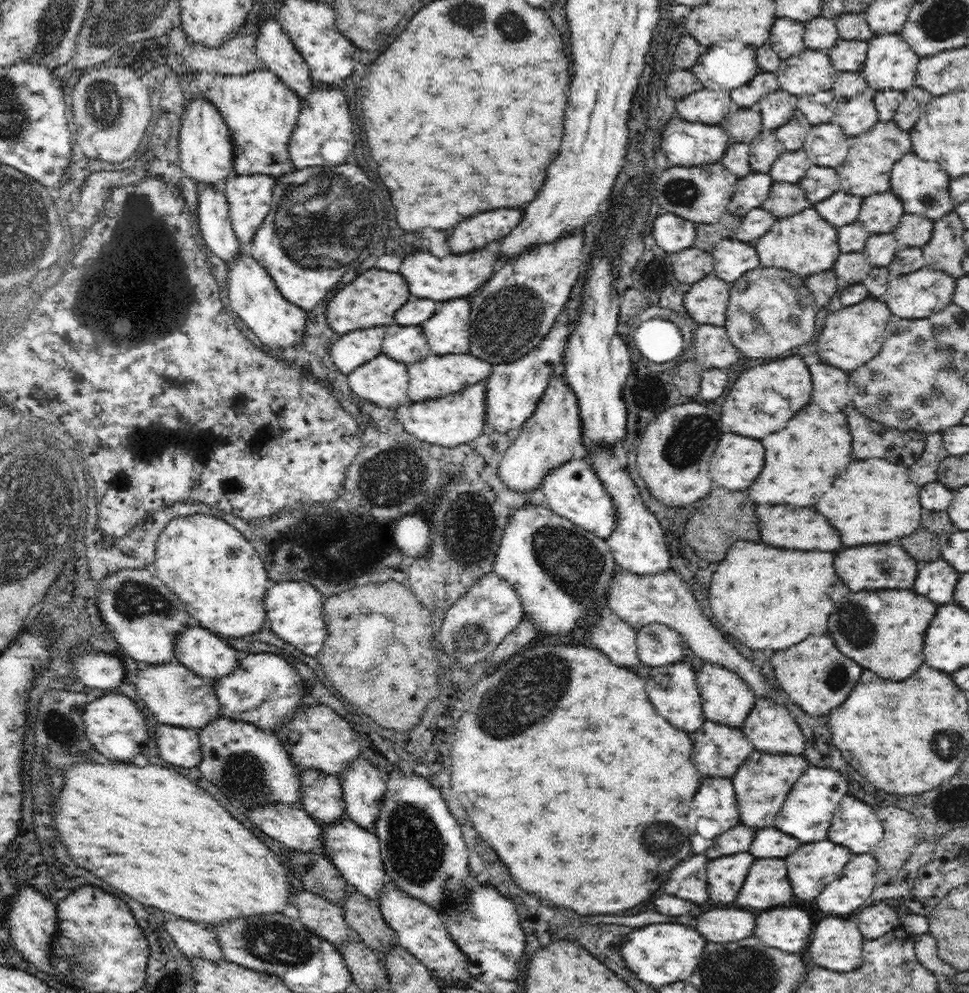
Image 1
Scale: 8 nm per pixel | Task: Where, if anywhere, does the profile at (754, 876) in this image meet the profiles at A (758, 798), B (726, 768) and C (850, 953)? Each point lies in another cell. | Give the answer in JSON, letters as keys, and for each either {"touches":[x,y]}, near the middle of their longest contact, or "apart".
{"A":"apart","B":"apart","C":"apart"}

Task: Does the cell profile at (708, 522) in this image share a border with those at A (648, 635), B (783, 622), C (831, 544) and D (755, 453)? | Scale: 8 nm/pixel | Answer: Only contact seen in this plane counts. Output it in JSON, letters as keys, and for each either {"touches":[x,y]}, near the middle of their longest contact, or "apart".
{"A":"apart","B":{"touches":[735,542]},"C":{"touches":[757,523]},"D":{"touches":[728,489]}}

